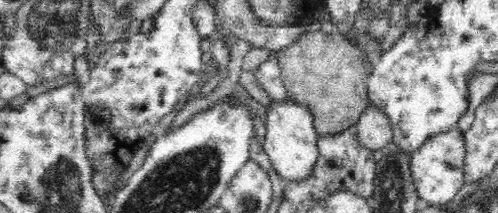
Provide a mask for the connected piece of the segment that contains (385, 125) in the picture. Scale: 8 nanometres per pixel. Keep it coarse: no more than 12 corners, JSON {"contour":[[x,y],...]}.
{"contour":[[372,103],[359,117],[355,132],[368,149],[392,141],[387,114]]}

